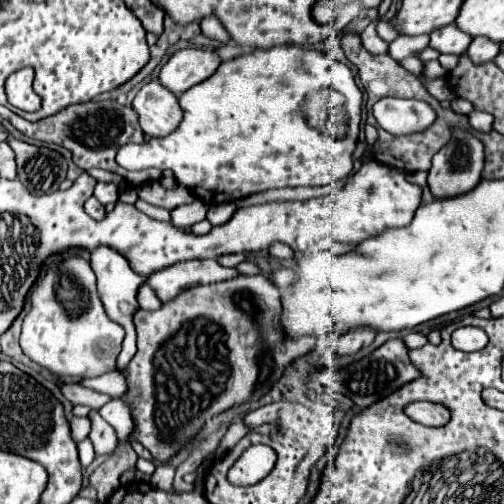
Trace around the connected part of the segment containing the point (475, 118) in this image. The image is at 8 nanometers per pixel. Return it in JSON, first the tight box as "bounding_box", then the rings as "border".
{"bounding_box":[470,111,494,133],"border":[[[472,111],[470,113],[470,125],[476,131],[486,133],[486,131],[492,129],[492,123],[494,123],[494,117],[488,115],[488,113],[484,113],[484,111]]]}

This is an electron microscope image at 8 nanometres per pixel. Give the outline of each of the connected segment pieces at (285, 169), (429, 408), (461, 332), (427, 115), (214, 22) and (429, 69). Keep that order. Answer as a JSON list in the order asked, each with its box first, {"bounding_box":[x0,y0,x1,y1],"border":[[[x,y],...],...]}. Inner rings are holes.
[{"bounding_box":[116,45,362,205],"border":[[[276,45],[276,47],[270,47],[270,49],[260,49],[260,51],[254,51],[254,53],[246,53],[246,55],[240,55],[232,61],[224,61],[218,71],[202,81],[200,85],[188,89],[186,93],[180,95],[180,109],[184,113],[184,119],[180,123],[180,127],[166,135],[166,137],[152,137],[144,143],[128,143],[128,145],[122,145],[118,149],[118,155],[116,155],[116,161],[118,165],[122,165],[124,169],[148,169],[148,167],[156,167],[156,169],[172,169],[174,173],[174,179],[178,185],[190,189],[190,193],[194,193],[196,199],[200,199],[204,205],[216,205],[216,203],[226,203],[226,201],[236,201],[236,199],[242,199],[242,197],[248,197],[248,195],[254,195],[254,193],[262,193],[262,191],[268,191],[268,189],[280,189],[280,187],[320,187],[320,185],[330,185],[330,183],[336,183],[344,177],[350,175],[352,171],[352,153],[356,149],[356,141],[358,141],[358,125],[360,125],[360,105],[362,105],[362,93],[360,89],[356,87],[354,83],[354,77],[352,77],[352,71],[336,61],[330,53],[326,51],[314,51],[314,49],[300,49],[296,45]],[[324,87],[332,87],[336,89],[340,95],[342,95],[342,103],[338,107],[334,107],[334,113],[332,109],[328,109],[328,105],[324,107],[324,111],[320,113],[314,113],[314,117],[310,115],[310,107],[304,103],[306,99],[306,93],[308,91],[318,91],[318,89],[324,89]]]},{"bounding_box":[406,401,450,427],"border":[[[416,401],[406,405],[406,415],[422,425],[428,427],[440,427],[450,420],[450,411],[444,405],[430,403],[430,401]]]},{"bounding_box":[452,327,486,351],"border":[[[460,327],[452,333],[452,345],[460,351],[478,351],[486,343],[482,343],[482,329],[472,327]]]},{"bounding_box":[372,97,436,137],"border":[[[384,97],[374,103],[372,113],[378,125],[396,137],[424,131],[436,119],[436,111],[426,101],[418,99]]]},{"bounding_box":[200,15,230,43],"border":[[[206,15],[200,25],[202,25],[202,33],[204,33],[206,37],[216,39],[218,43],[228,43],[228,41],[230,41],[228,31],[224,29],[224,25],[220,23],[220,19],[218,19],[216,15]]]},{"bounding_box":[424,60,446,80],"border":[[[431,60],[425,64],[424,77],[426,80],[432,80],[446,75],[438,60]]]}]

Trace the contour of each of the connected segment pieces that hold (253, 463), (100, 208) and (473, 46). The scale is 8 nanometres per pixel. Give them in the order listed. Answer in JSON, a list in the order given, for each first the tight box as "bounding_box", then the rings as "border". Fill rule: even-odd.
[{"bounding_box":[230,445,276,485],"border":[[[252,445],[248,447],[236,465],[230,469],[230,483],[234,485],[254,485],[262,481],[270,469],[274,469],[276,453],[268,445]]]},{"bounding_box":[84,197,106,219],"border":[[[90,197],[90,199],[84,203],[84,209],[86,209],[86,213],[88,213],[92,219],[102,219],[102,217],[106,215],[104,205],[102,205],[102,203],[98,203],[98,201],[96,201],[96,197]]]},{"bounding_box":[468,37,500,63],"border":[[[474,37],[474,41],[468,47],[468,57],[474,63],[486,63],[492,61],[500,51],[500,45],[496,41],[490,41],[488,37]]]}]

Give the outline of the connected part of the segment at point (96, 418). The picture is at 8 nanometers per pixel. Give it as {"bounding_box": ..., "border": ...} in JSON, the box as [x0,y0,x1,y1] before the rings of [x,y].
{"bounding_box":[90,411,116,455],"border":[[[90,411],[90,421],[92,421],[92,431],[90,431],[90,439],[94,443],[94,451],[96,455],[108,455],[114,451],[116,447],[116,433],[112,429],[110,423],[106,423],[98,411]]]}

